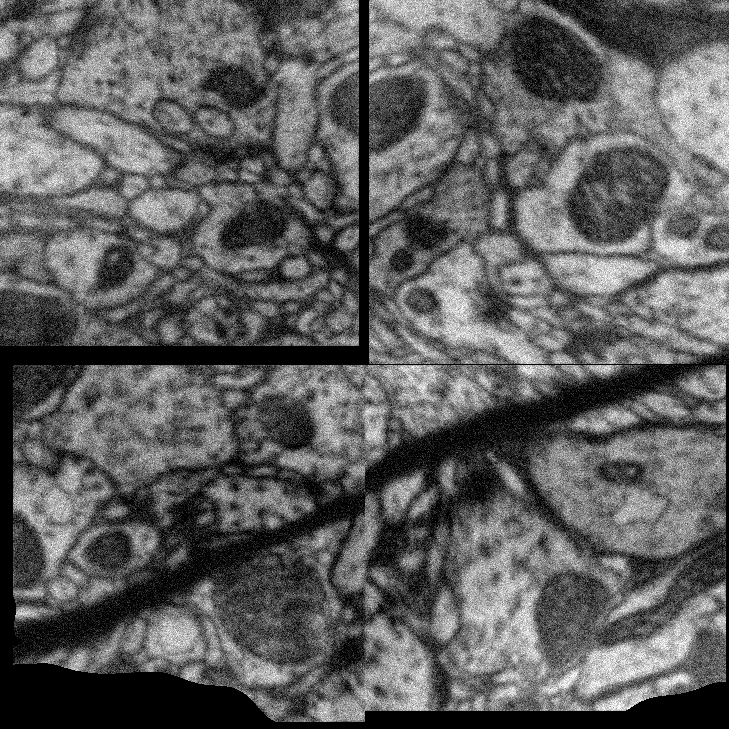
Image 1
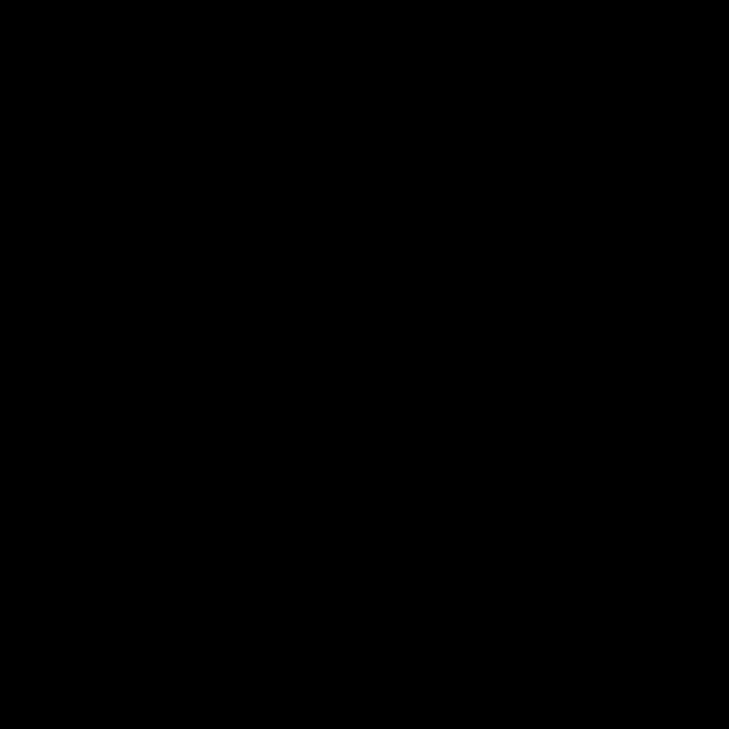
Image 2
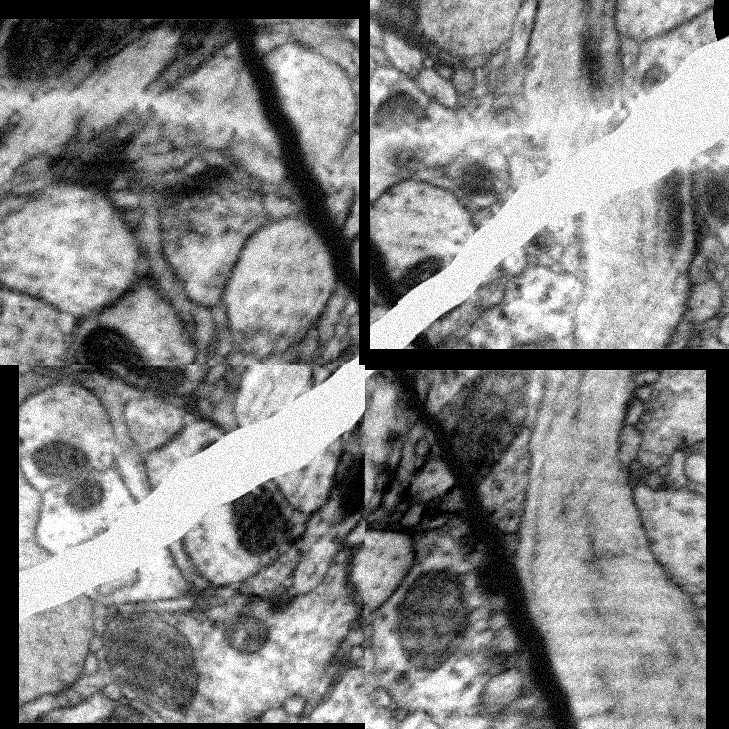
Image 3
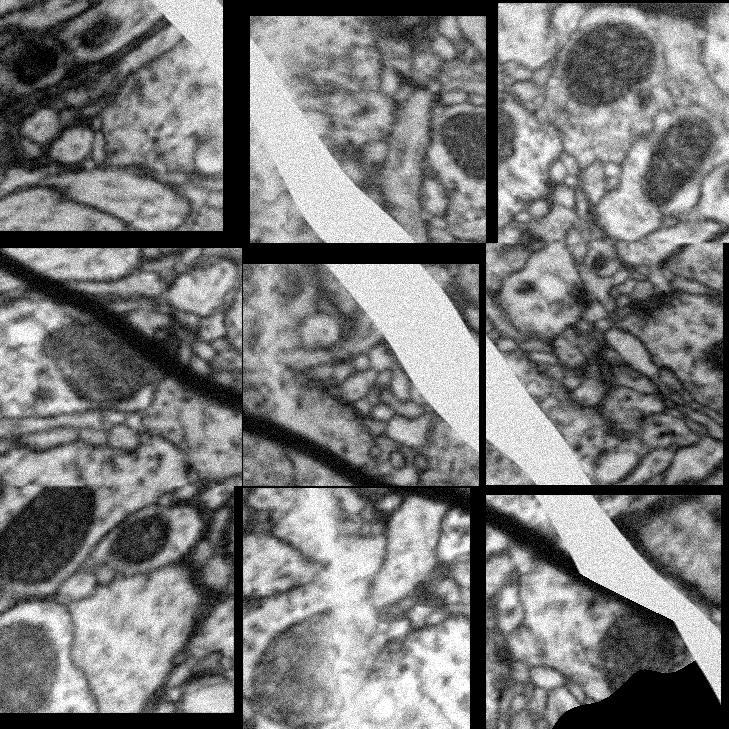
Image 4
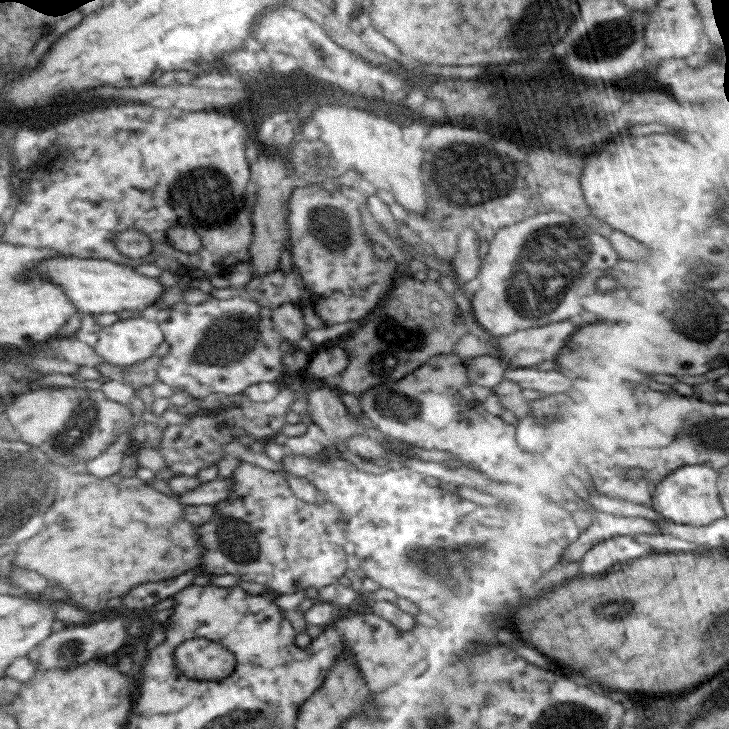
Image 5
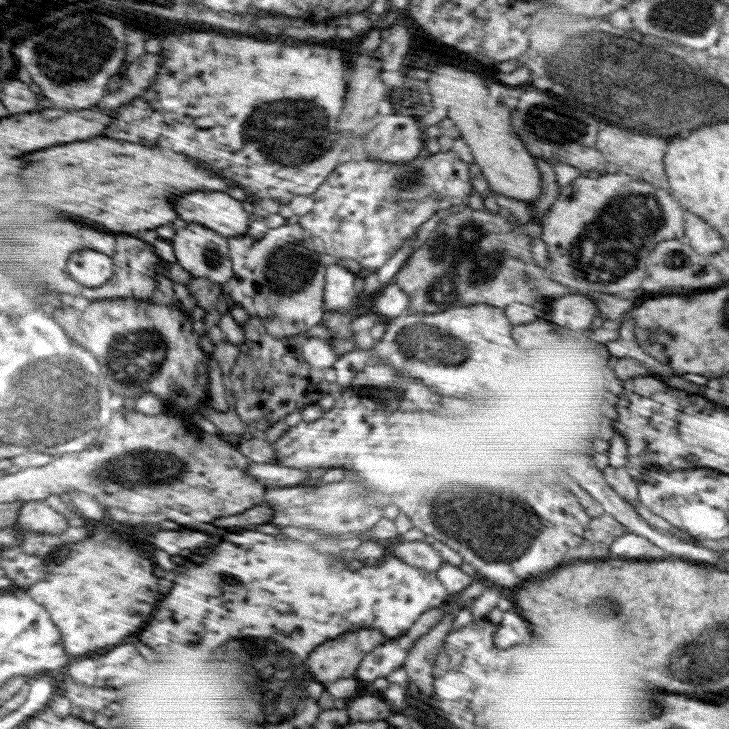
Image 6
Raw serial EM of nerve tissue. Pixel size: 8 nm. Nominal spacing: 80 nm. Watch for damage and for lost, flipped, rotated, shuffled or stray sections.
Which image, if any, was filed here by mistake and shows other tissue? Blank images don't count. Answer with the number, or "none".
3

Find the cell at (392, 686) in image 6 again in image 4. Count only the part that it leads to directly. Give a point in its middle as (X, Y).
(430, 698)

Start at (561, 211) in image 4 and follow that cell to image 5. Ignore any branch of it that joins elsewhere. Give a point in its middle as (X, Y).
(417, 322)

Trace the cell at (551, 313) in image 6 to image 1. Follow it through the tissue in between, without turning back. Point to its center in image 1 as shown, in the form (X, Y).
(591, 275)

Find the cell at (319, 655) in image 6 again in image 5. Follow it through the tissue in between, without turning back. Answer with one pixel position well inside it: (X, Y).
(346, 690)

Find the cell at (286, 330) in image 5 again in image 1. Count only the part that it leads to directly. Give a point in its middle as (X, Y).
(319, 188)

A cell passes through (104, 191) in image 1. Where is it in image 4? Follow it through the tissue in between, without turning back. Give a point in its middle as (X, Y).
(145, 284)

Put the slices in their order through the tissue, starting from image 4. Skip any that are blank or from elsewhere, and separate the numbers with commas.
4, 1, 5, 6

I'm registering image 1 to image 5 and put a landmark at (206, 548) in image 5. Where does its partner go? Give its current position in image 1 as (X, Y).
(252, 434)

